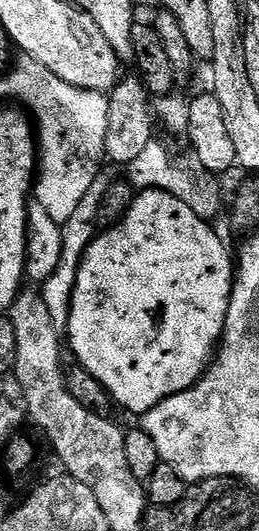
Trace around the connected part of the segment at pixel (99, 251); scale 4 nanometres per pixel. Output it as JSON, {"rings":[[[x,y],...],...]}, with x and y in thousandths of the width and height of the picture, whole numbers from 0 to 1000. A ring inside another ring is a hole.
{"rings":[[[556,358],[510,379],[459,422],[429,424],[413,433],[390,435],[371,450],[340,461],[324,478],[324,492],[309,495],[309,514],[293,518],[293,540],[278,546],[278,561],[263,576],[255,612],[263,610],[263,633],[255,625],[255,655],[293,669],[290,684],[328,693],[367,716],[417,736],[452,763],[463,761],[494,776],[552,780],[610,765],[641,750],[656,750],[691,738],[714,738],[772,718],[795,695],[826,676],[826,665],[865,629],[865,608],[896,559],[903,533],[903,482],[880,476],[873,461],[849,454],[849,444],[815,429],[807,416],[784,407],[749,403],[718,380],[672,373],[653,362],[606,362]]]}

